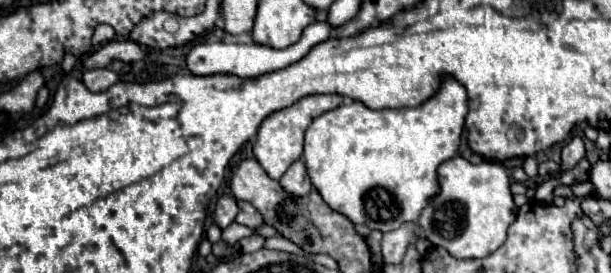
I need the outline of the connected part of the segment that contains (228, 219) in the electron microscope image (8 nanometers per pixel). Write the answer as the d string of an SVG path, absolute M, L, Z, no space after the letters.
M222 195L218 201L216 201L216 209L214 209L214 223L218 227L228 227L238 215L238 205L236 205L236 199L232 195Z

